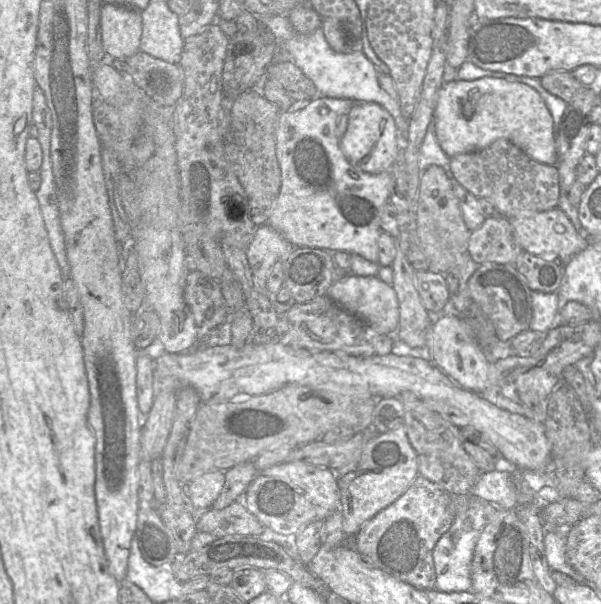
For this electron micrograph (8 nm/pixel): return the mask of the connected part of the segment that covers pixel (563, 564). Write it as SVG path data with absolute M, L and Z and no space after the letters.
M566 529L565 531L548 530L544 537L546 561L553 571L562 572L577 583L585 583L584 578L566 561Z

